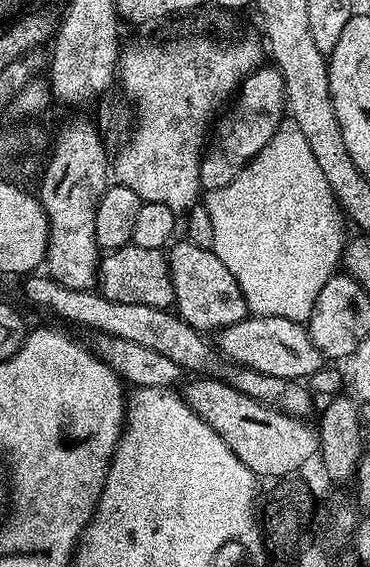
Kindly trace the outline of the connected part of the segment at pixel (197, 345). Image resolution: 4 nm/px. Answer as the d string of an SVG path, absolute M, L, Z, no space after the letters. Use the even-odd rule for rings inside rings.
M44 272L33 273L25 277L23 282L24 298L30 305L37 306L38 309L45 310L64 322L73 322L74 325L85 326L88 330L97 330L95 333L100 336L109 334L118 340L130 340L130 344L142 344L142 348L151 348L153 352L174 360L174 364L178 364L181 371L193 370L191 373L196 376L219 378L221 382L238 388L238 392L264 402L267 406L275 406L284 414L303 419L309 417L314 395L307 385L287 378L266 376L257 370L228 362L222 363L224 366L221 366L217 351L213 347L212 351L204 339L207 337L183 322L180 315L171 309L150 308L146 304L118 304L114 300L106 300L106 296L95 289L66 288L64 284L58 284Z

